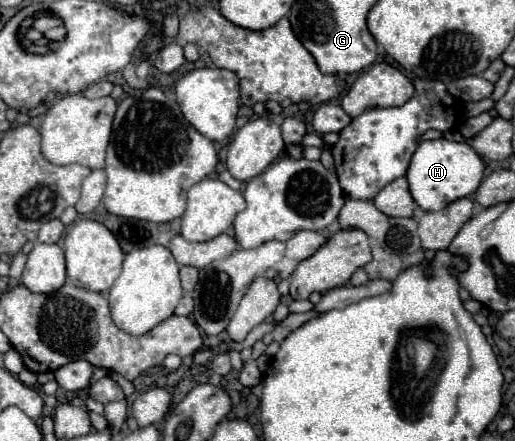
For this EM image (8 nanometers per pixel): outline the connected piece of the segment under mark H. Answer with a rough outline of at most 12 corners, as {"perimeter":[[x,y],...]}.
{"perimeter":[[467,142],[417,146],[405,176],[419,208],[471,196],[485,164]]}

